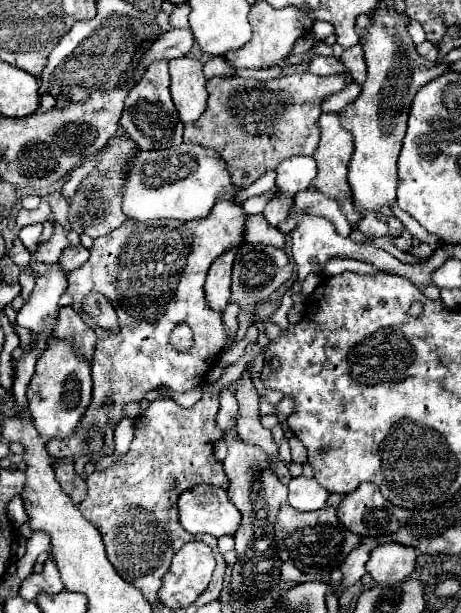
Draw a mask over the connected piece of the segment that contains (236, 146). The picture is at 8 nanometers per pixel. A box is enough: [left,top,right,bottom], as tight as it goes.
[184,72,352,188]

